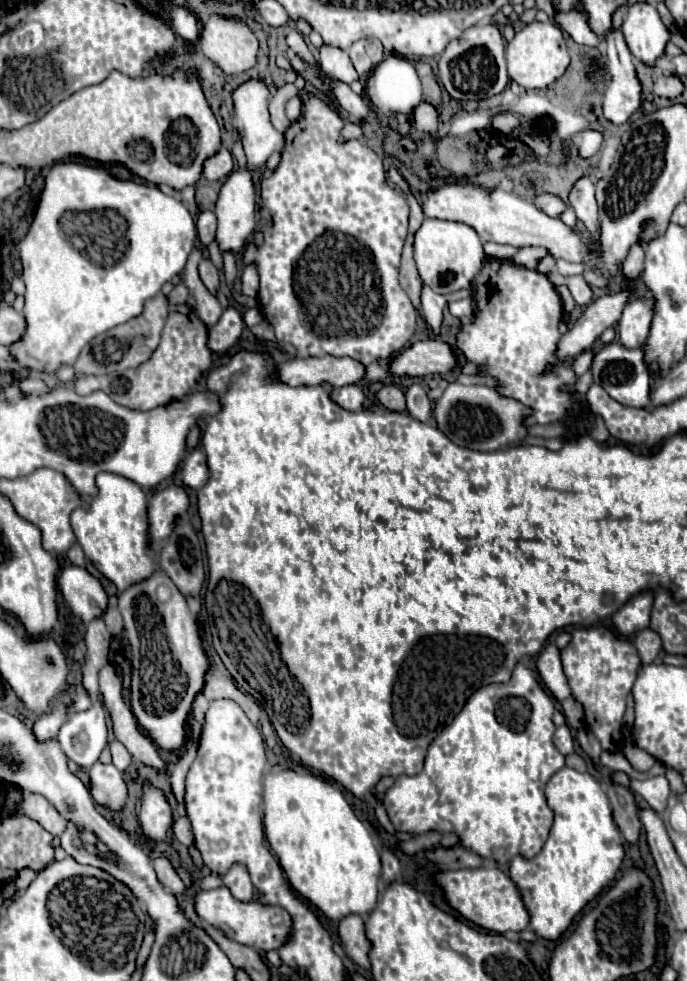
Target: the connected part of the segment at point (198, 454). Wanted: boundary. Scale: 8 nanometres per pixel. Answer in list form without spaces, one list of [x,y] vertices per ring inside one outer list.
[[[199,448],[191,450],[185,456],[183,464],[181,464],[181,480],[183,480],[183,484],[187,488],[199,490],[207,482],[207,476],[209,476],[209,472],[207,472],[207,462],[205,462],[203,452]]]

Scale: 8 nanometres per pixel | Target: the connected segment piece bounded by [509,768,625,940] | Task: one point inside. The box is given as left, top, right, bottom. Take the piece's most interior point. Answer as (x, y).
(584, 851)

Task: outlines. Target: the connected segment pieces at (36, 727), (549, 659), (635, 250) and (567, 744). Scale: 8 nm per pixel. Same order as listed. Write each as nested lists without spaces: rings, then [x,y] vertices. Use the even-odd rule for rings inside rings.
[[[57,706],[51,714],[35,720],[35,724],[33,724],[33,734],[35,734],[37,742],[55,740],[61,724],[65,722],[65,718],[67,718],[67,716],[65,716],[65,708],[63,708],[63,706]]]
[[[547,644],[543,648],[543,652],[539,654],[539,660],[537,660],[537,670],[539,670],[545,686],[549,688],[549,692],[553,692],[553,696],[559,702],[571,696],[571,690],[567,686],[567,678],[561,668],[559,648],[555,644]]]
[[[643,242],[633,244],[633,246],[629,248],[629,254],[627,254],[625,262],[623,262],[623,272],[625,272],[625,276],[629,276],[631,280],[635,280],[635,278],[641,274],[641,270],[643,270],[643,250],[641,250],[641,244],[643,244]]]
[[[567,724],[559,726],[555,730],[555,748],[559,748],[559,752],[563,756],[569,756],[569,754],[575,752],[575,738],[573,738],[573,732]]]

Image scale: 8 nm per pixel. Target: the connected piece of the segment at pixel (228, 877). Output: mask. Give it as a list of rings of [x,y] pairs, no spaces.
[[[235,864],[225,876],[223,876],[223,884],[233,892],[235,898],[239,900],[251,900],[255,896],[249,872],[243,864]]]

